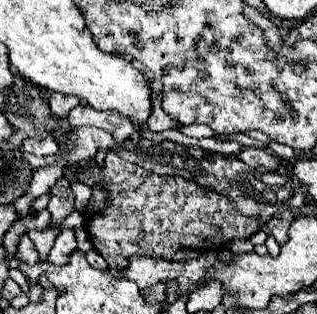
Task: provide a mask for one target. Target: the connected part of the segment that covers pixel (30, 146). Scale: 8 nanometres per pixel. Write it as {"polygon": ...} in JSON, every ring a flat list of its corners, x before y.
{"polygon":[[43,136,39,140,35,140,35,138,23,140,23,150,31,152,35,156,47,156,47,154,57,154,59,146,57,146,57,140,53,136]]}

